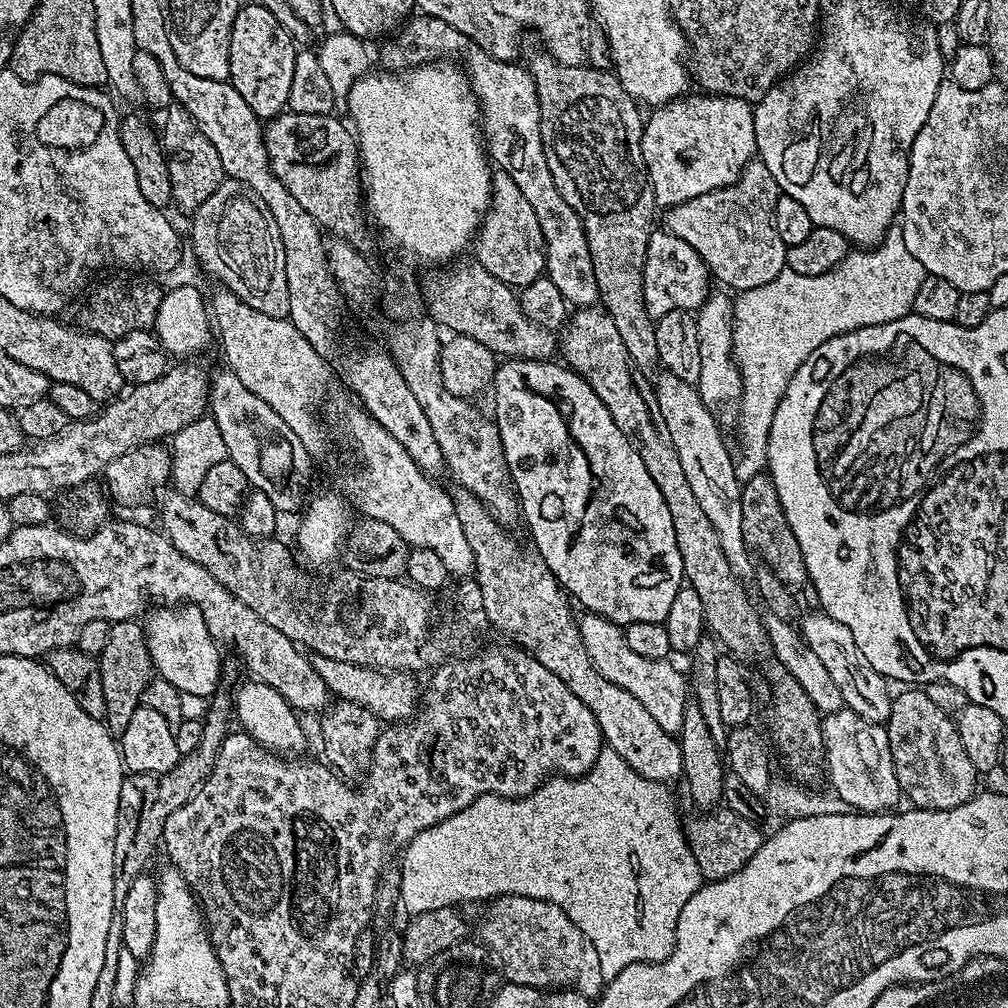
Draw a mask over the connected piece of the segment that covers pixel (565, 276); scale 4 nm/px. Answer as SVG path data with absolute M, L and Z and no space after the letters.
M487 47L468 48L464 52L464 64L468 83L472 85L472 92L480 106L480 124L482 125L482 139L486 151L494 161L495 167L501 172L509 172L514 178L518 190L530 202L534 214L538 214L538 226L542 226L544 239L544 263L546 274L562 290L562 298L568 300L572 306L592 306L597 303L596 279L592 273L590 253L584 229L580 227L580 219L576 211L569 206L566 198L558 194L558 186L554 186L554 174L550 174L550 166L546 162L546 154L542 146L540 133L540 111L538 110L538 94L534 86L534 78L527 67L516 64L512 60L500 60L492 55Z

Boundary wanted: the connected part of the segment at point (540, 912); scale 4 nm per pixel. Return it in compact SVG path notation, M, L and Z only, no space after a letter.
M497 896L487 908L488 913L480 924L479 939L493 957L497 956L495 959L503 975L511 983L567 990L589 998L599 997L603 992L606 981L602 978L594 942L590 942L558 906L538 898Z

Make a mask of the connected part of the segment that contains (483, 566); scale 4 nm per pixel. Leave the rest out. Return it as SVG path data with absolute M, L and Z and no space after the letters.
M459 486L453 489L450 495L454 502L454 510L458 514L458 522L462 522L462 530L466 533L466 542L470 542L470 550L474 554L474 579L482 594L482 606L485 608L484 616L487 623L493 626L497 633L505 632L512 639L509 641L515 642L526 650L529 656L542 662L542 666L546 666L550 674L558 674L558 678L562 678L562 682L570 686L570 694L582 698L582 702L590 706L600 727L603 743L614 749L634 771L642 774L642 778L657 780L663 785L667 785L668 780L679 781L684 774L679 739L673 733L662 730L662 726L658 726L658 722L654 722L654 718L647 712L646 706L642 706L642 702L638 702L633 694L600 676L583 645L577 617L572 616L573 605L570 603L570 597L560 587L560 583L554 578L539 552L531 547L523 548L514 537L507 536L504 533L507 531L487 512L486 506L475 494Z

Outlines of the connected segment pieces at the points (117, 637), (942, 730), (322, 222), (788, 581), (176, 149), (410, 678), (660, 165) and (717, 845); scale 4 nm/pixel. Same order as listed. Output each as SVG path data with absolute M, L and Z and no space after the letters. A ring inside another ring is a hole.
M139 619L114 620L110 623L110 636L106 647L98 657L102 676L102 695L106 698L104 723L113 737L120 737L126 730L134 710L141 707L142 690L154 679L154 669L148 643L144 637L144 626Z
M912 686L907 690L900 690L904 692L895 693L892 701L892 709L890 710L890 718L886 721L886 727L888 729L888 737L890 738L890 752L894 758L894 766L896 767L896 773L898 774L898 780L900 782L900 791L909 800L909 805L912 808L925 808L926 810L954 810L954 806L962 806L973 796L977 795L978 787L976 788L976 779L978 779L978 773L974 762L970 762L970 754L966 754L966 746L962 746L962 738L958 734L956 729L955 719L951 715L943 712L934 706L930 702L927 691L921 690L919 687Z
M285 110L267 121L264 145L278 182L282 182L282 186L286 186L290 194L294 194L296 201L305 208L306 214L313 216L321 229L333 237L360 246L368 236L364 229L366 216L362 211L360 149L353 129L345 124L336 114L323 116Z
M761 474L750 478L740 489L742 502L742 538L749 552L758 557L759 563L774 572L775 577L789 588L792 593L799 593L799 588L809 583L806 562L802 554L802 546L798 546L798 538L794 538L794 530L790 530L790 522L786 522L786 514L782 510L782 502L778 502L778 490L772 477Z
M175 102L168 105L164 116L164 129L158 135L164 146L164 157L168 160L170 182L172 183L172 204L180 207L185 214L191 214L218 190L225 180L222 158L218 158L218 150L202 130L198 130L198 122L190 118L188 111ZM165 115L165 116L164 116Z
M313 655L311 657L318 678L326 682L333 697L349 700L368 708L384 722L407 722L416 715L422 697L421 685L416 685L417 677L411 672L382 672L379 668L363 668L353 664L334 662L334 658Z
M685 94L679 100L659 105L653 111L656 113L644 120L644 133L640 139L642 167L648 173L648 183L652 185L657 205L664 210L730 186L740 179L740 171L757 155L753 105L749 101L733 96L692 95Z
M721 806L715 810L704 810L692 821L684 824L684 836L692 848L694 860L698 862L698 870L705 881L721 880L746 866L754 854L764 844L765 833L760 833L760 824L755 820L747 820L728 807Z

